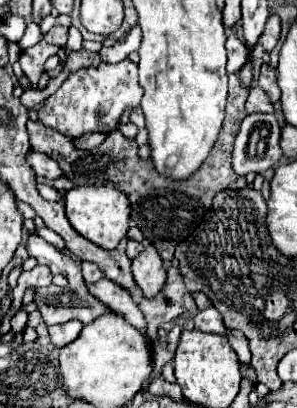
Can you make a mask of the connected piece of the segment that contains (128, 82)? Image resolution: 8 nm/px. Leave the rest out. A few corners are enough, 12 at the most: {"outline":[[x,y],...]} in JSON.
{"outline":[[126,58],[70,72],[38,120],[68,138],[118,128],[138,106]]}

